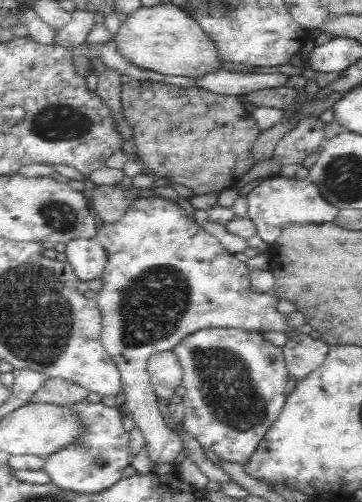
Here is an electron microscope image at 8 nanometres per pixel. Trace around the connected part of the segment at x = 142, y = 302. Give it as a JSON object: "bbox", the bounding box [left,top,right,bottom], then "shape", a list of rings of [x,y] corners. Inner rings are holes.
{"bbox":[95,196,292,466],"shape":[[[142,196],[116,223],[101,223],[95,238],[107,255],[100,277],[103,288],[95,297],[101,313],[101,343],[122,374],[126,398],[123,408],[144,437],[144,449],[152,466],[172,465],[182,450],[182,442],[180,436],[166,426],[160,414],[157,397],[146,372],[148,357],[171,351],[188,335],[210,327],[285,334],[292,328],[288,325],[287,315],[277,308],[279,298],[272,290],[260,292],[252,289],[251,271],[246,264],[224,249],[216,237],[192,220],[172,200],[162,196]]]}

